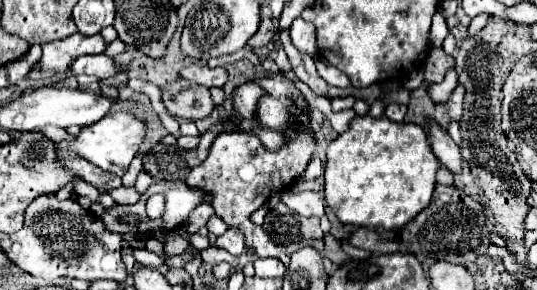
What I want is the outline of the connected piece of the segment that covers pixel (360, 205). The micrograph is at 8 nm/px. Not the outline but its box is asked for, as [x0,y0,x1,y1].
[324,117,440,229]

